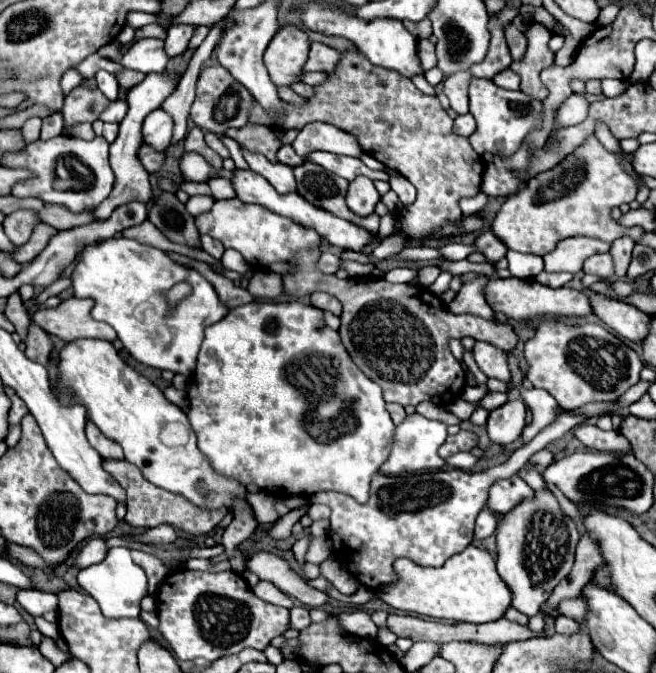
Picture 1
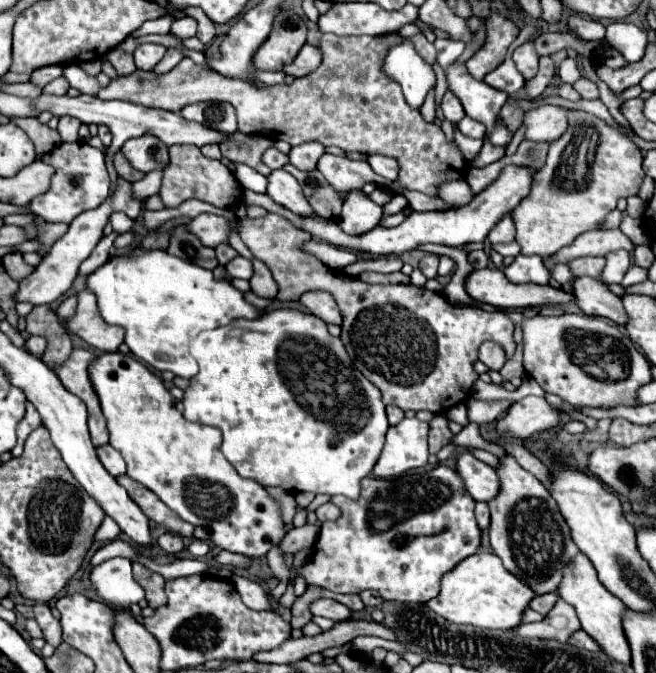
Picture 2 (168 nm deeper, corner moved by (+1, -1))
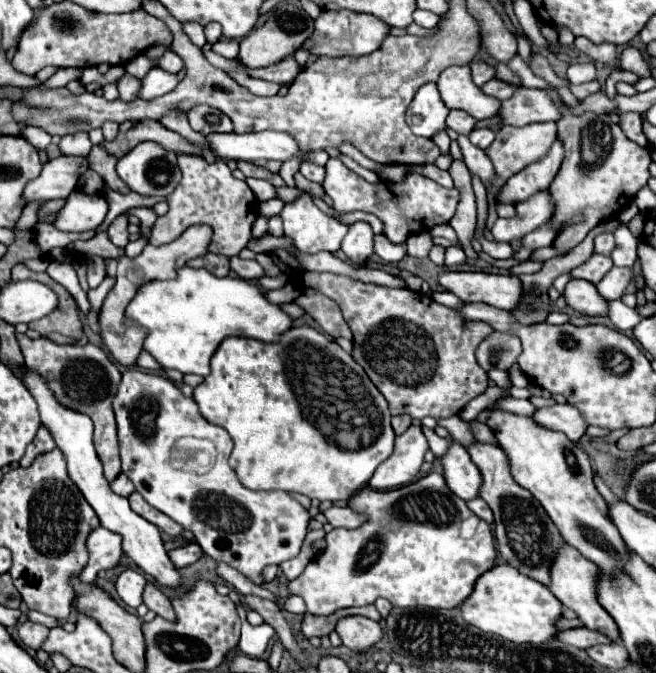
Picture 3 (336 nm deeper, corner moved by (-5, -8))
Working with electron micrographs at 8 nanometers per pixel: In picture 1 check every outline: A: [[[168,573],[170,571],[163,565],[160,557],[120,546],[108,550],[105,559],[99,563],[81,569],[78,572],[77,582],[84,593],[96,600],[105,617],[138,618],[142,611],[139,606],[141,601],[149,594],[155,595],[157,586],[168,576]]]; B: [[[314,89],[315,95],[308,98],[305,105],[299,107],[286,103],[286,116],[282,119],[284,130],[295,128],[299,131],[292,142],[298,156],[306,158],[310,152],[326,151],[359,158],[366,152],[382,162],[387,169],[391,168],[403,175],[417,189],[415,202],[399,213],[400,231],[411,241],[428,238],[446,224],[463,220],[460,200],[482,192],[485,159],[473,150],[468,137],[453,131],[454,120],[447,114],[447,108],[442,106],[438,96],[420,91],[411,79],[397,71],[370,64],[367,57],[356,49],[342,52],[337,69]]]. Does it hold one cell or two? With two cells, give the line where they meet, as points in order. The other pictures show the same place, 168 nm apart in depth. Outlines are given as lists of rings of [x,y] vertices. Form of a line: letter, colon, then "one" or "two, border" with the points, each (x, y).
A: two, border (130, 550), (130, 557), (144, 571), (151, 593)
B: two, border (299, 131), (309, 122), (316, 120), (328, 122), (352, 134), (364, 151)

